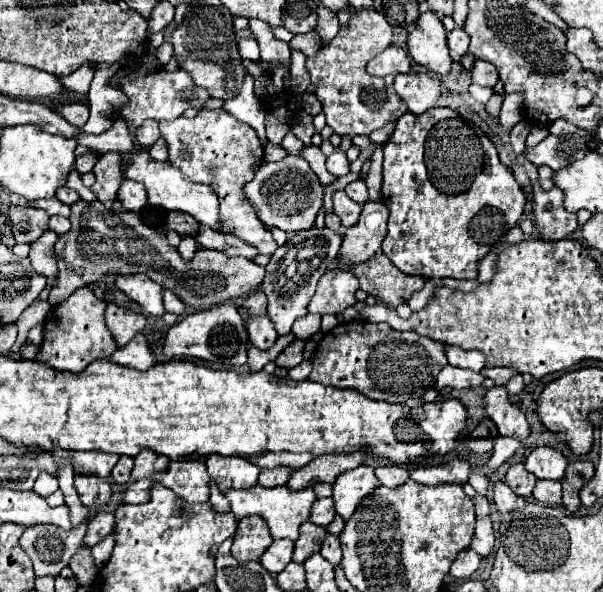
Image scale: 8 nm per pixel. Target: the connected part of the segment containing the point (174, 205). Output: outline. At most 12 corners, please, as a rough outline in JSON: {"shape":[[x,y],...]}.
{"shape":[[139,150],[125,170],[151,206],[219,230],[213,188]]}

